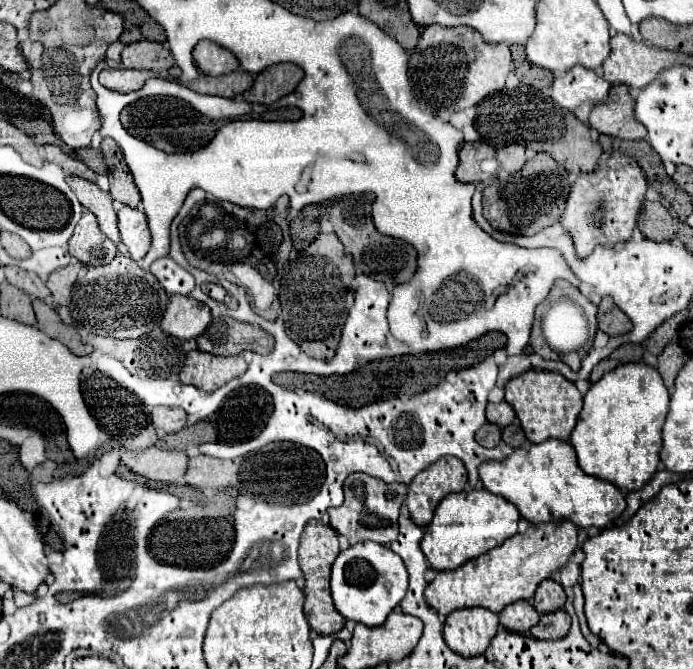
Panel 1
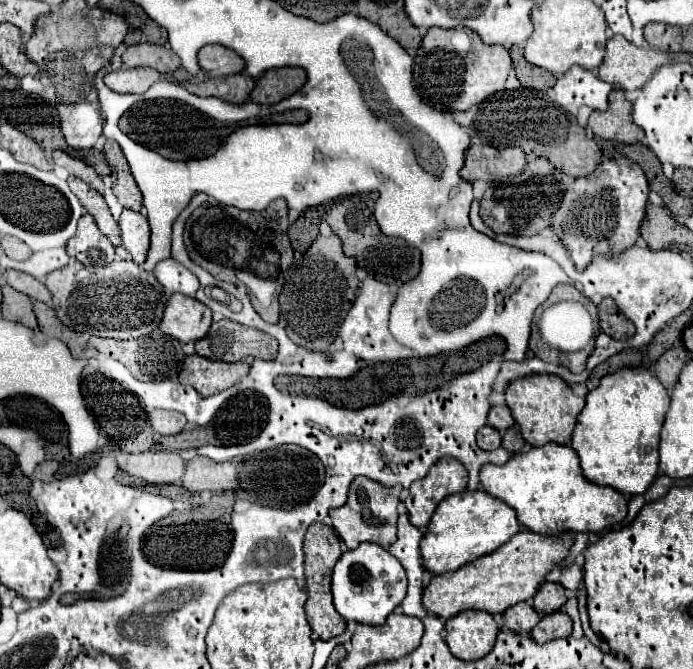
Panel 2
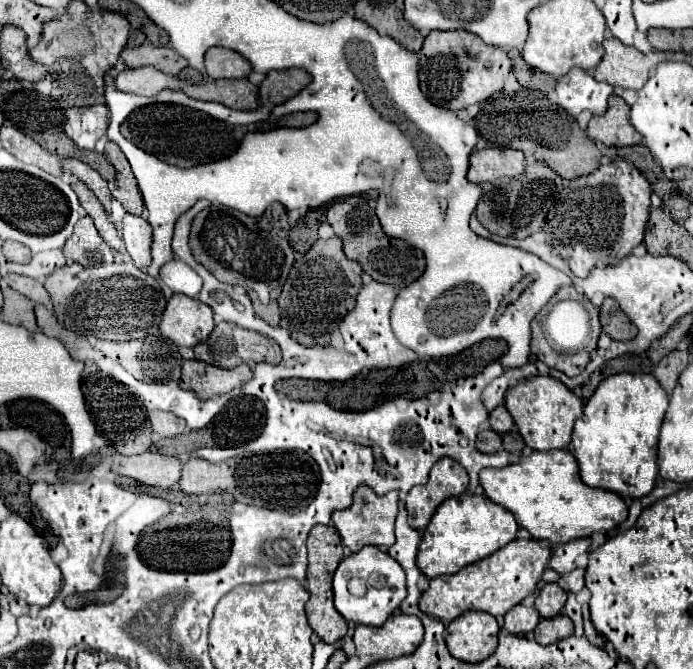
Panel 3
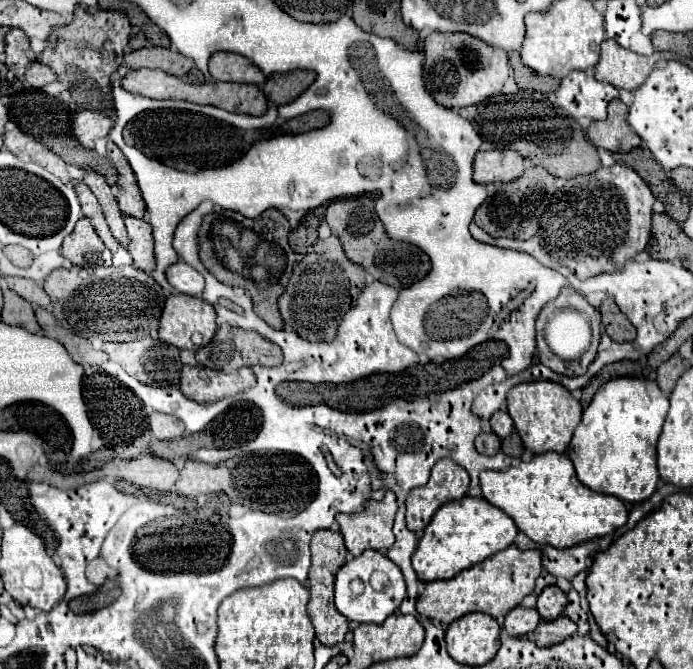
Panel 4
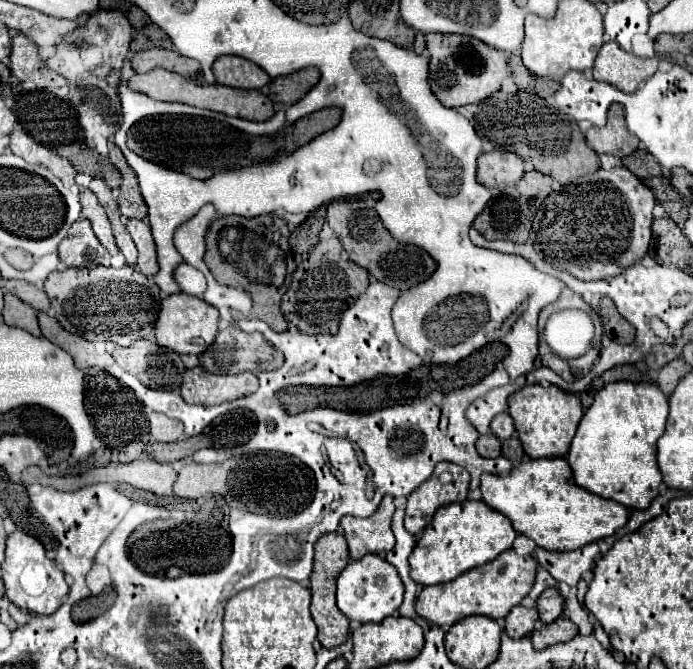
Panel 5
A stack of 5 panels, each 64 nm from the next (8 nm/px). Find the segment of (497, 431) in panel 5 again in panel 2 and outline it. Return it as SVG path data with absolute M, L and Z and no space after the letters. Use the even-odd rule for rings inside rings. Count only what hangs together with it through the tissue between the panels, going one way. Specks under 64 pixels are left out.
M492 406L490 412L488 412L488 424L492 428L496 428L498 432L508 430L514 424L514 418L510 414L510 408L508 406Z

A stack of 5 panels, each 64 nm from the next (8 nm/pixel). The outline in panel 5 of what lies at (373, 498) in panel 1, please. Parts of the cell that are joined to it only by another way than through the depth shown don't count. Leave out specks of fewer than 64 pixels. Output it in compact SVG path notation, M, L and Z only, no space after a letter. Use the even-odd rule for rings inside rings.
M384 496L380 508L370 518L344 516L340 526L350 546L350 558L360 560L364 554L386 554L394 548L394 534L390 520L394 514L392 496Z

